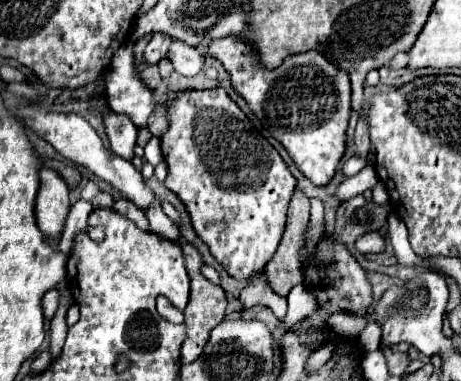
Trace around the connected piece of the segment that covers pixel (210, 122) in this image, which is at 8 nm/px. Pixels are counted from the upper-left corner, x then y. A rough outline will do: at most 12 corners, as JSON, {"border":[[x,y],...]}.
{"border":[[133,43],[109,109],[167,109],[165,185],[231,277],[263,269],[297,179],[223,87],[155,95]]}

